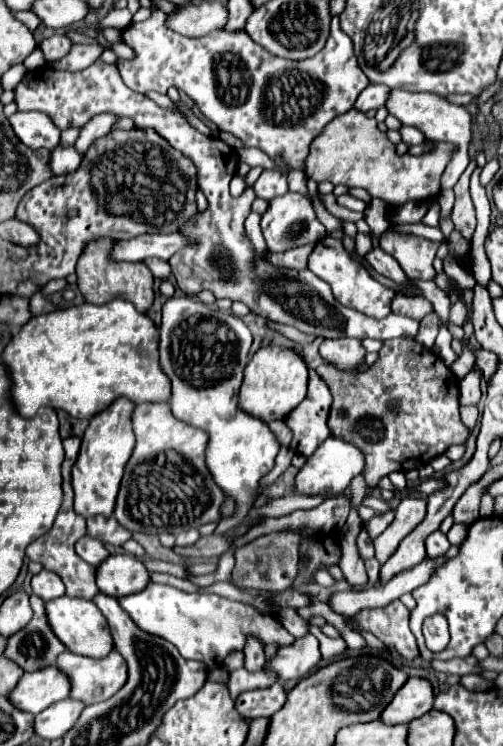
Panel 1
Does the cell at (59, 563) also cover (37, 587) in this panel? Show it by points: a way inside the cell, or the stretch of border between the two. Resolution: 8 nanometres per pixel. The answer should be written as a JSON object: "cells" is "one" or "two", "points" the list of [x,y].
{"cells":"two","points":[[43,568],[47,569],[48,571],[54,572],[56,575],[59,575],[59,578],[63,581],[63,586],[65,587],[65,594]]}

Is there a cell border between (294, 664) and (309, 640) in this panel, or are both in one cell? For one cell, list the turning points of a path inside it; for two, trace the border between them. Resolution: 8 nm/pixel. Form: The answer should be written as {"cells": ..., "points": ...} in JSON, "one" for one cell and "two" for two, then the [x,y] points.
{"cells":"one","points":[[305,655]]}

